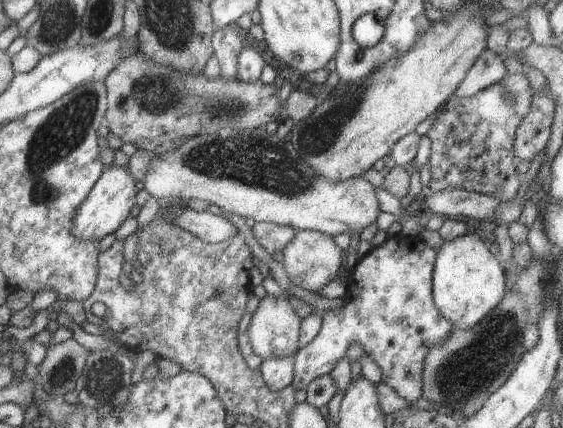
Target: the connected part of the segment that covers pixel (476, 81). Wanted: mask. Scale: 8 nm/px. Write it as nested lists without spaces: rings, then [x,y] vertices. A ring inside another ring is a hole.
[[[484,48],[484,51],[474,60],[464,79],[453,91],[452,96],[470,97],[478,90],[491,86],[505,76],[507,71],[502,64],[502,57]]]

